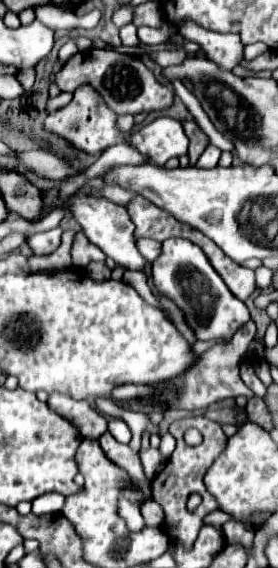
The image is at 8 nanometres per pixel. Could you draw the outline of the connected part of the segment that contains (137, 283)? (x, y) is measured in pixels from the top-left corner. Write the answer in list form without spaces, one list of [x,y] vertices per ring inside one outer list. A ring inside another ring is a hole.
[[[125,270],[125,272],[123,272],[123,282],[131,284],[131,286],[141,294],[141,298],[143,298],[145,302],[149,302],[149,304],[153,304],[153,306],[161,308],[161,306],[159,306],[159,302],[155,300],[155,296],[153,296],[153,292],[151,292],[151,288],[149,288],[149,284],[147,284],[147,276],[145,276],[143,272]]]

